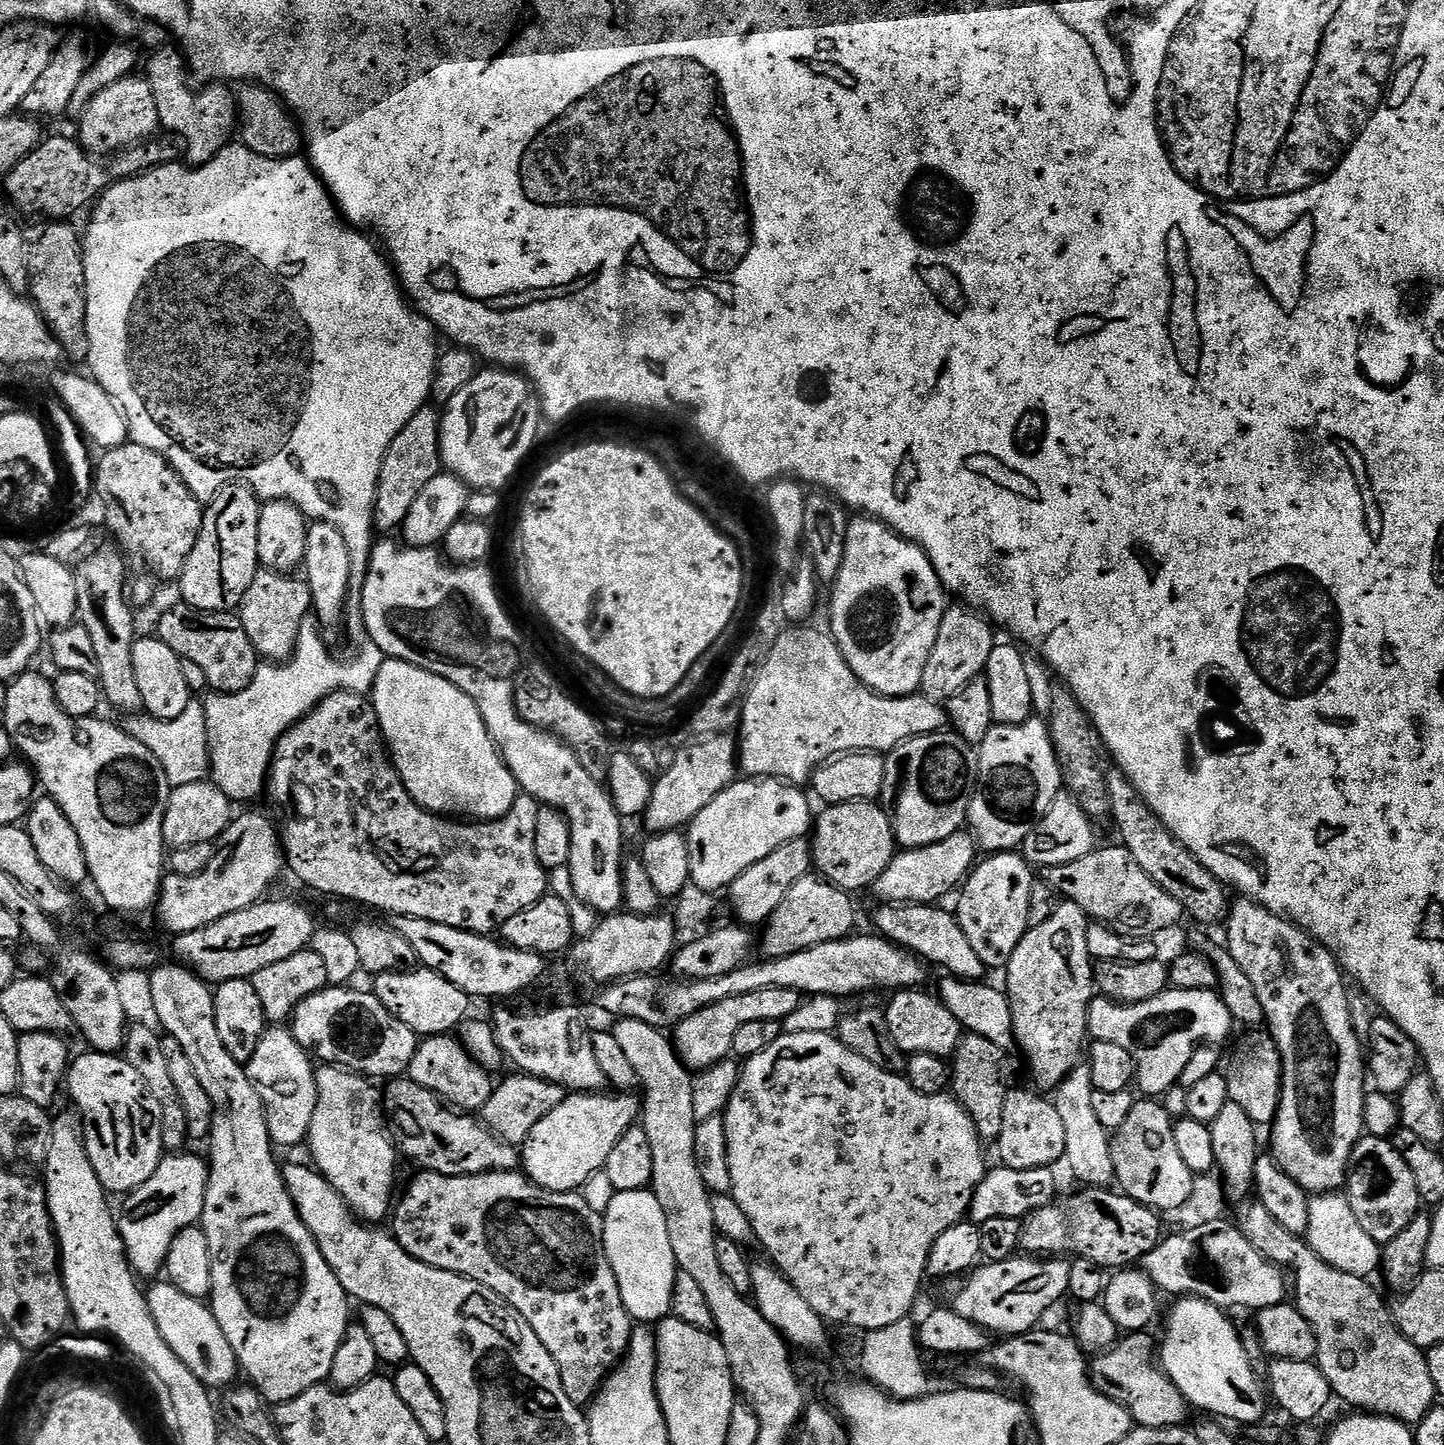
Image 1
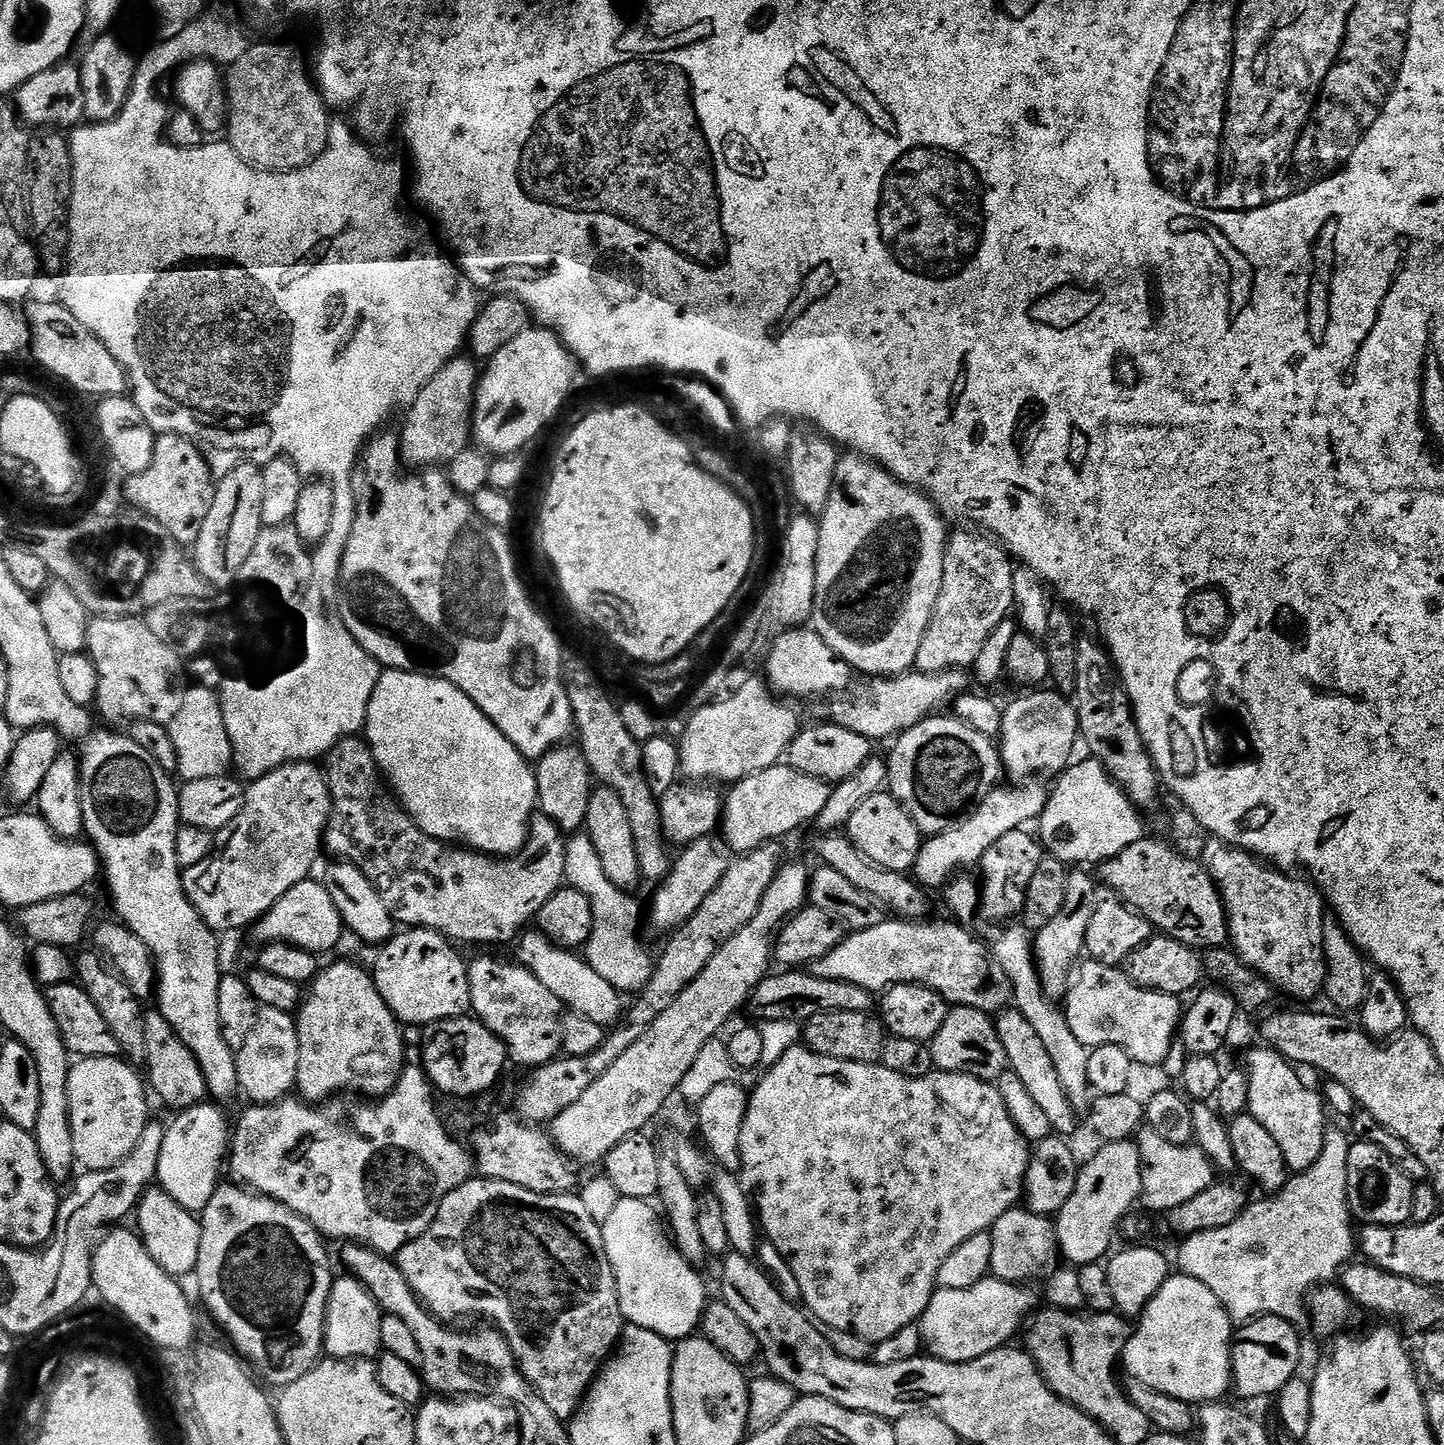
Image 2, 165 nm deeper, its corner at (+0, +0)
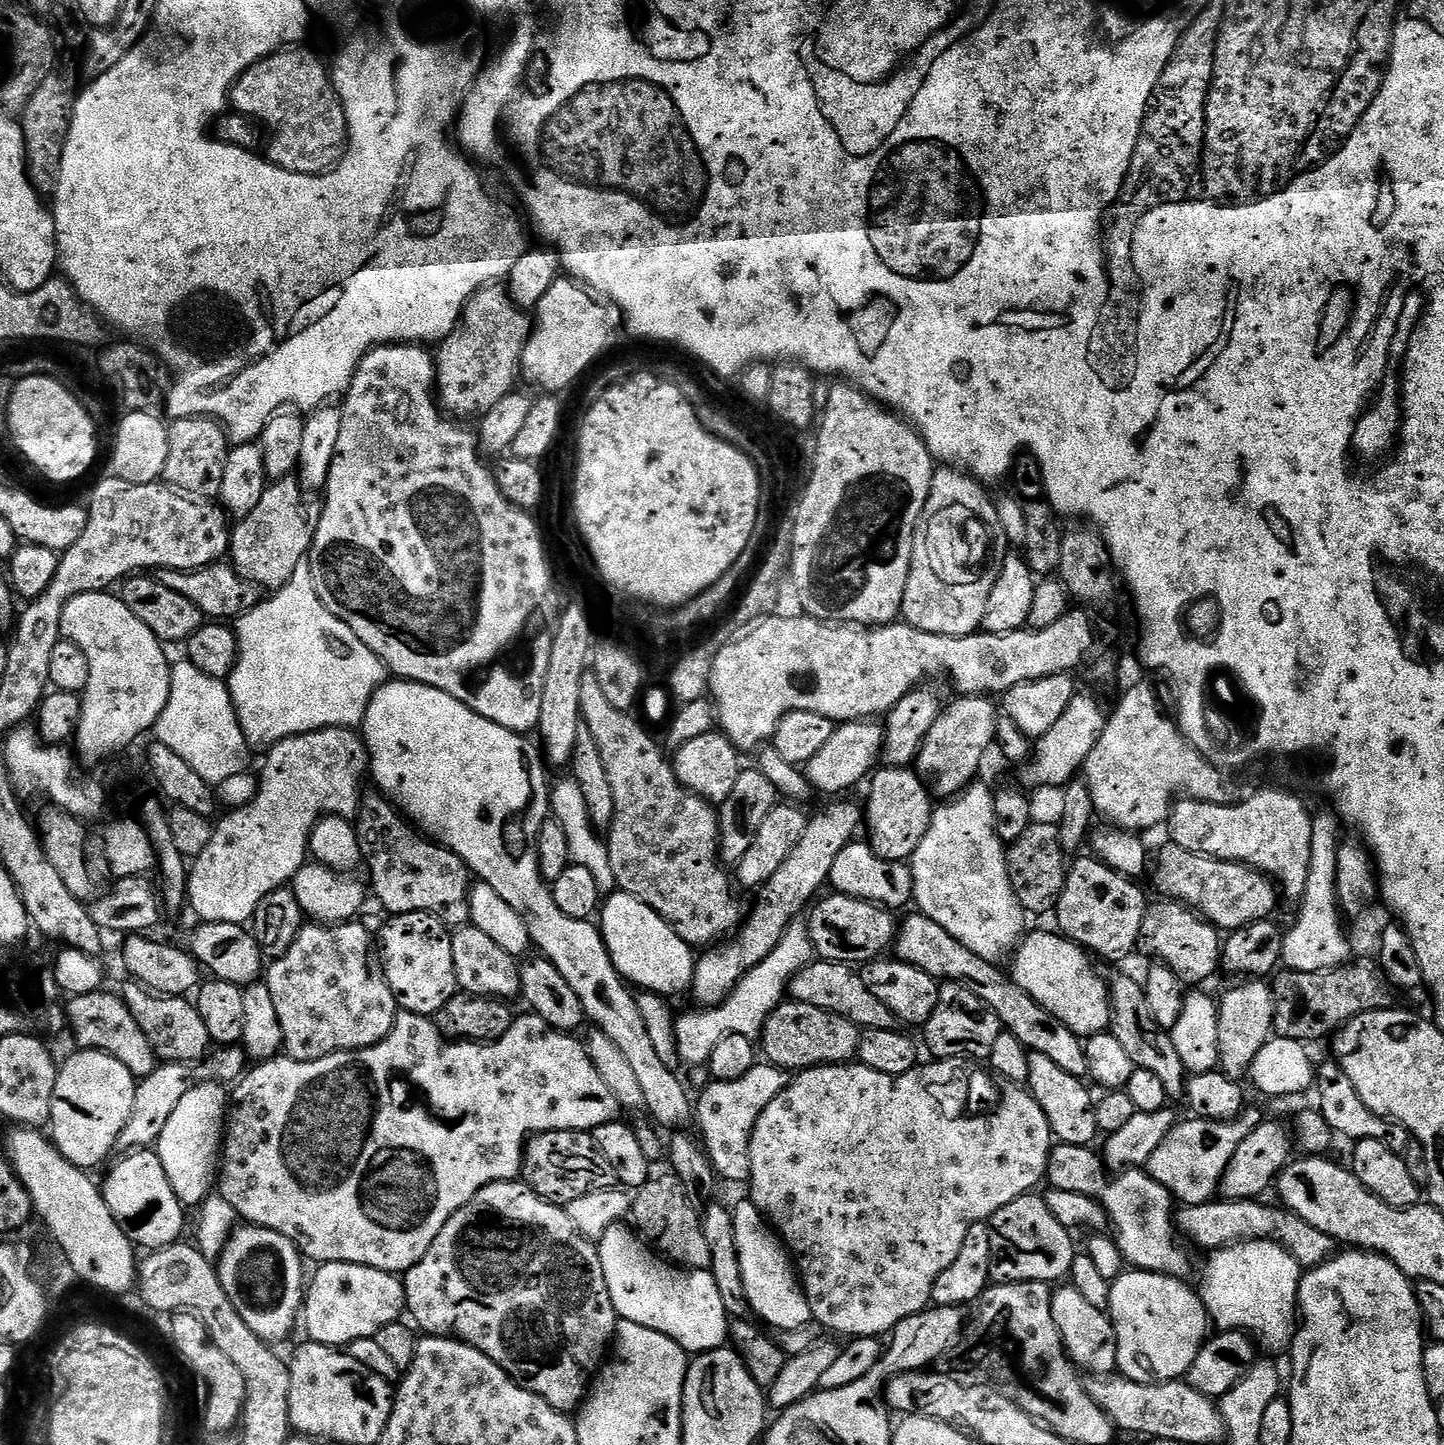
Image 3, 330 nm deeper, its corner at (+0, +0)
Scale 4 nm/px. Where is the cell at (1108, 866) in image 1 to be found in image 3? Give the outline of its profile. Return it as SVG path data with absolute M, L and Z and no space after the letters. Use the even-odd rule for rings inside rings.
M1171 842L1165 844L1156 860L1156 873L1152 876L1161 897L1188 905L1225 933L1267 920L1273 915L1278 888L1263 872L1249 868L1247 864L1232 864L1229 860L1219 860L1203 852L1191 852Z

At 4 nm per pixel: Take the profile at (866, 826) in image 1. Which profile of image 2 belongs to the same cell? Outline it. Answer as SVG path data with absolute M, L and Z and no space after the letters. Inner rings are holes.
M887 790L866 798L866 802L862 802L862 806L858 806L854 814L850 814L846 835L871 864L905 874L911 873L916 867L916 859L922 843L920 827Z

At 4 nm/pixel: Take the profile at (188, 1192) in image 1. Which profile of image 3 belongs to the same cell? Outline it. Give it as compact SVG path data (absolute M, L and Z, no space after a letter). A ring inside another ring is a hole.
M196 1084L190 1094L170 1114L170 1122L154 1145L154 1151L170 1178L174 1194L185 1206L199 1206L213 1195L218 1180L218 1169L222 1163L222 1145L226 1135L226 1117L230 1107L230 1092L222 1084Z

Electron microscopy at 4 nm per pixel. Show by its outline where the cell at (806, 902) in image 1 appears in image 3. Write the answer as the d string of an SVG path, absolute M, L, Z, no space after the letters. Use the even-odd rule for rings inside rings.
M849 842L834 858L834 867L830 869L828 884L833 893L869 900L872 904L879 904L881 908L897 910L913 903L915 882L911 867L902 860L883 860L867 842Z

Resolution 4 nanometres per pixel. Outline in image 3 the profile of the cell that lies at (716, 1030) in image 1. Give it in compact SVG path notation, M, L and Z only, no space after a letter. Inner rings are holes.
M817 959L808 964L788 984L787 995L798 1003L806 1003L821 1010L847 1016L864 1030L870 1028L890 1030L896 1028L898 1024L896 1015L888 1009L886 1002L878 1002L878 998L870 994L866 982L862 982L860 972L855 967L846 964L832 964L828 960Z

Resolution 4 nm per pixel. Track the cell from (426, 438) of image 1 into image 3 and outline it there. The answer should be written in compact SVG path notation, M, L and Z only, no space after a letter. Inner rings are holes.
M489 286L476 292L468 300L456 329L439 345L440 353L437 351L434 356L435 391L443 411L456 418L482 418L494 410L494 406L517 387L516 375L522 372L524 347L533 323L533 317L512 301L507 287Z

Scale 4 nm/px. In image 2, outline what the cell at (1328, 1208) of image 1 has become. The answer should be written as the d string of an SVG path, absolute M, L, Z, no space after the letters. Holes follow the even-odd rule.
M1329 1127L1325 1134L1325 1142L1323 1144L1322 1152L1320 1152L1319 1158L1313 1162L1303 1172L1295 1173L1291 1175L1284 1184L1283 1188L1279 1191L1264 1196L1262 1200L1249 1203L1248 1207L1244 1209L1242 1215L1236 1218L1234 1221L1227 1223L1226 1226L1218 1227L1216 1230L1206 1230L1200 1232L1193 1232L1192 1235L1185 1237L1180 1243L1181 1246L1176 1254L1176 1260L1174 1256L1174 1262L1179 1266L1177 1268L1181 1275L1185 1275L1192 1278L1198 1278L1203 1285L1210 1287L1210 1290L1214 1292L1214 1296L1222 1302L1222 1306L1227 1310L1227 1314L1234 1322L1246 1322L1259 1315L1272 1315L1278 1316L1283 1320L1295 1325L1297 1329L1304 1330L1309 1327L1311 1323L1311 1317L1308 1314L1307 1308L1307 1295L1313 1287L1321 1283L1327 1283L1331 1281L1337 1273L1341 1271L1341 1268L1351 1261L1352 1252L1356 1250L1356 1230L1354 1225L1351 1208L1348 1206L1348 1179L1346 1178L1347 1163L1349 1162L1349 1150L1352 1145L1350 1139L1346 1136L1345 1132Z

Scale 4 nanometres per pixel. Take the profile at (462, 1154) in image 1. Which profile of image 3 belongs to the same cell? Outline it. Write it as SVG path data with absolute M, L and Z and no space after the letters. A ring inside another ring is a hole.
M538 1132L524 1146L523 1183L546 1202L567 1206L586 1194L617 1187L614 1166L606 1162L591 1132Z

